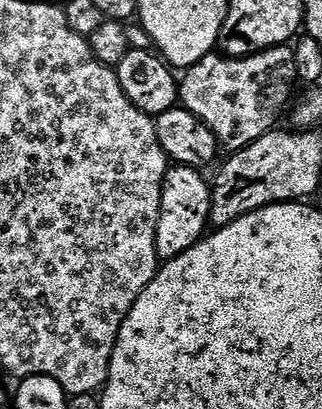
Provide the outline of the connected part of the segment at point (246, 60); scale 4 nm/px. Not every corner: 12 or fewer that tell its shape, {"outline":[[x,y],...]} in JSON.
{"outline":[[294,47],[203,56],[179,103],[229,150],[281,122]]}

